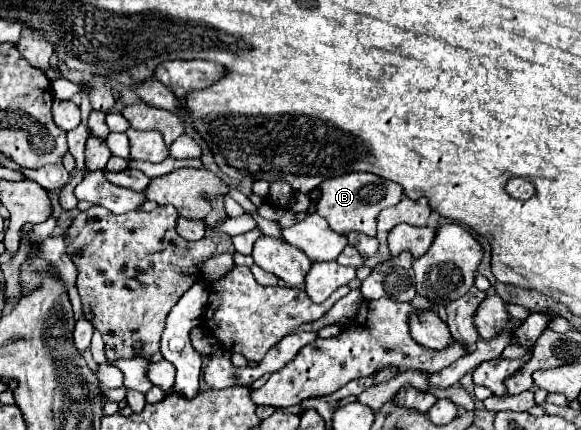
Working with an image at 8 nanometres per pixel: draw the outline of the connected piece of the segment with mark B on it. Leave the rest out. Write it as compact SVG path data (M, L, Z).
M347 173L347 175L341 175L341 177L333 177L333 179L327 179L325 183L319 185L319 199L313 203L313 199L307 195L307 193L297 193L295 195L295 201L293 205L289 207L293 213L299 213L299 211L307 211L307 209L315 209L315 213L319 213L321 217L327 219L329 227L341 235L347 235L351 231L359 231L359 233L365 233L369 237L375 237L377 235L377 215L389 207L389 205L397 205L403 197L403 187L393 183L393 181L387 181L387 179L381 179L373 173Z

